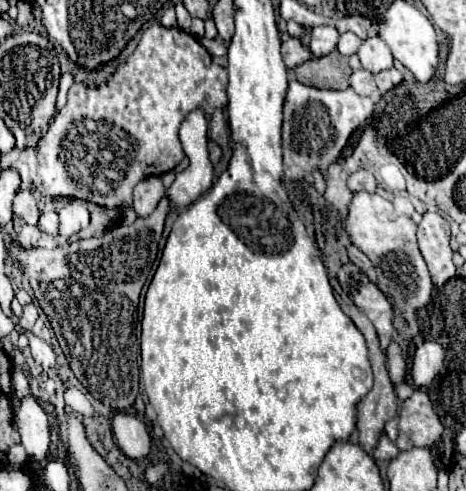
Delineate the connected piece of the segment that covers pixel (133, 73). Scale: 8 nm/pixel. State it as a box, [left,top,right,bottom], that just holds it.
[38,22,228,210]

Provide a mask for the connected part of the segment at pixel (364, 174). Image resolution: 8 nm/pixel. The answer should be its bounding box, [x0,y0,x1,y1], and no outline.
[348,170,376,192]

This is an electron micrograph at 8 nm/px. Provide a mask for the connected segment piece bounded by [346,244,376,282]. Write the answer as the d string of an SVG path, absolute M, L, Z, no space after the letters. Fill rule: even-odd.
M348 244L346 246L346 252L348 252L348 258L372 280L372 282L376 282L376 274L374 274L374 266L370 264L370 260L368 260L368 256L366 254L362 254L356 246L352 246L352 244Z

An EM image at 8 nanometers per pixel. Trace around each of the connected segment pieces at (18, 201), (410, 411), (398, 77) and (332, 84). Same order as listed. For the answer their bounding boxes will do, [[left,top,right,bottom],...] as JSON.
[[12,190,38,224],[396,390,444,450],[376,68,402,94],[294,50,352,90]]

